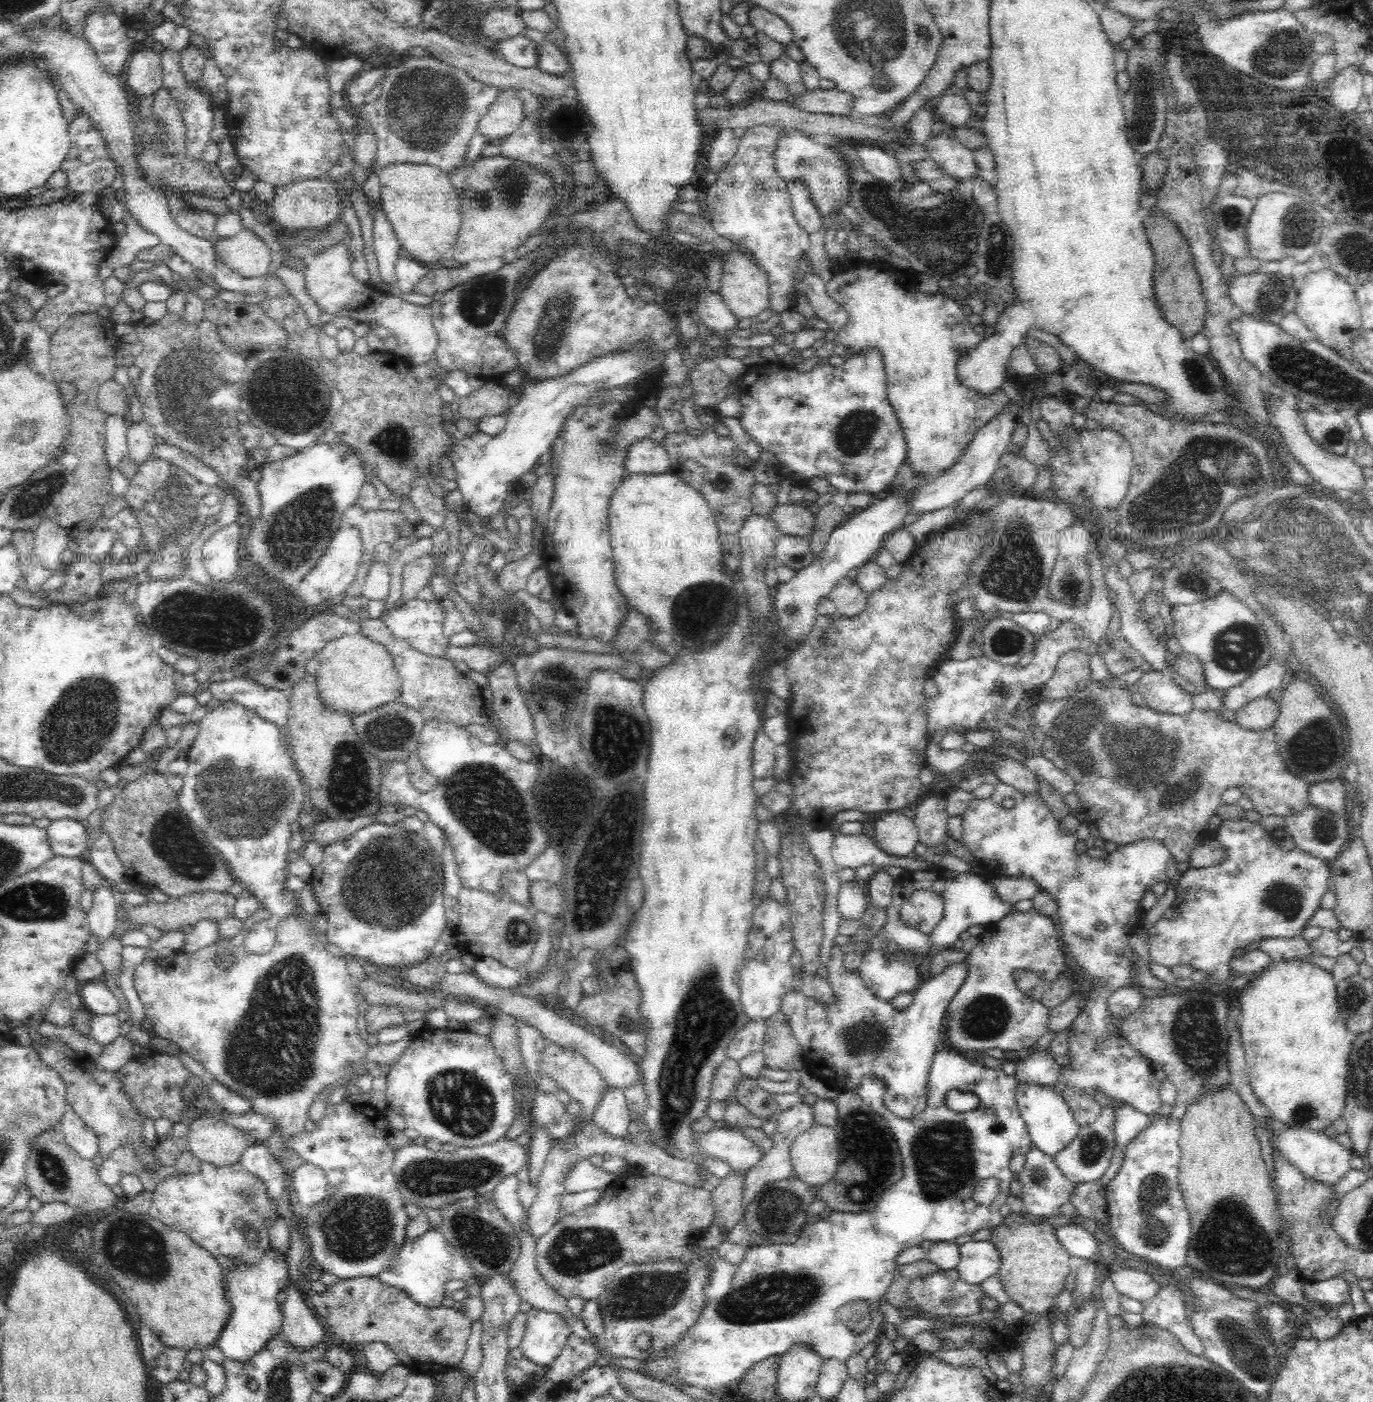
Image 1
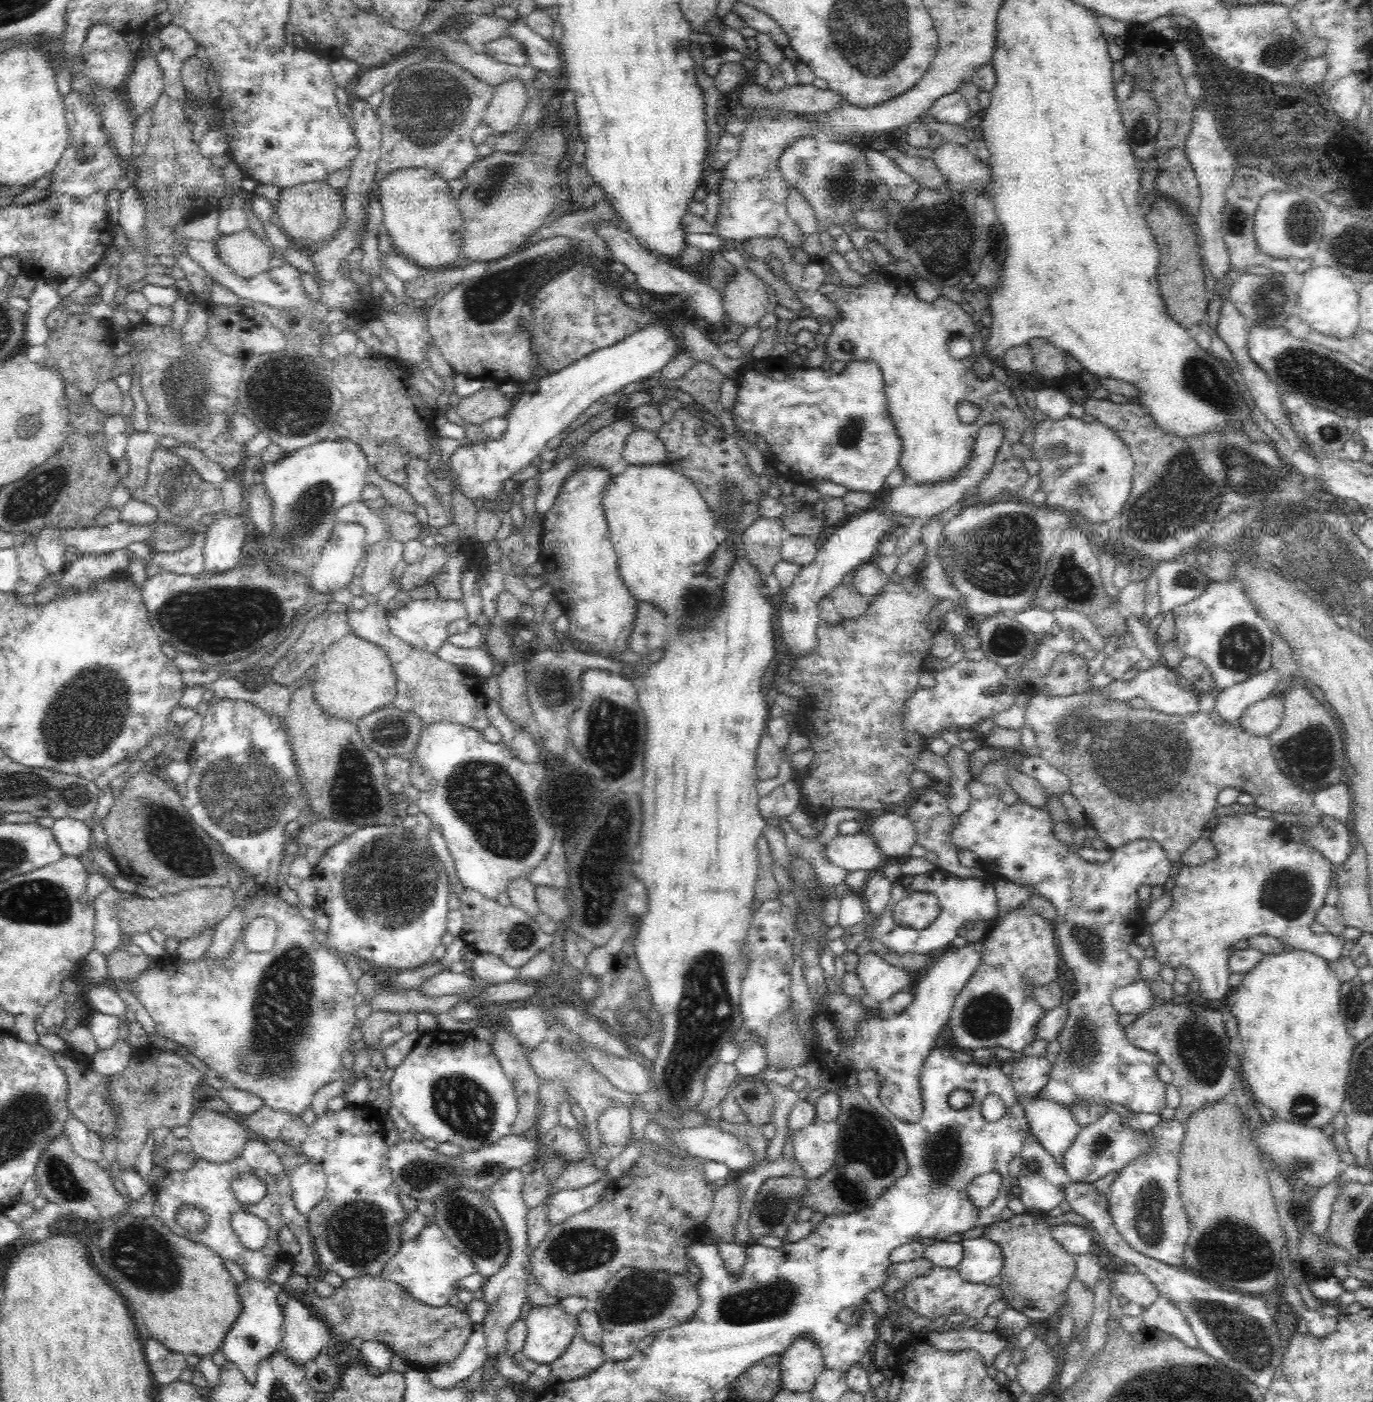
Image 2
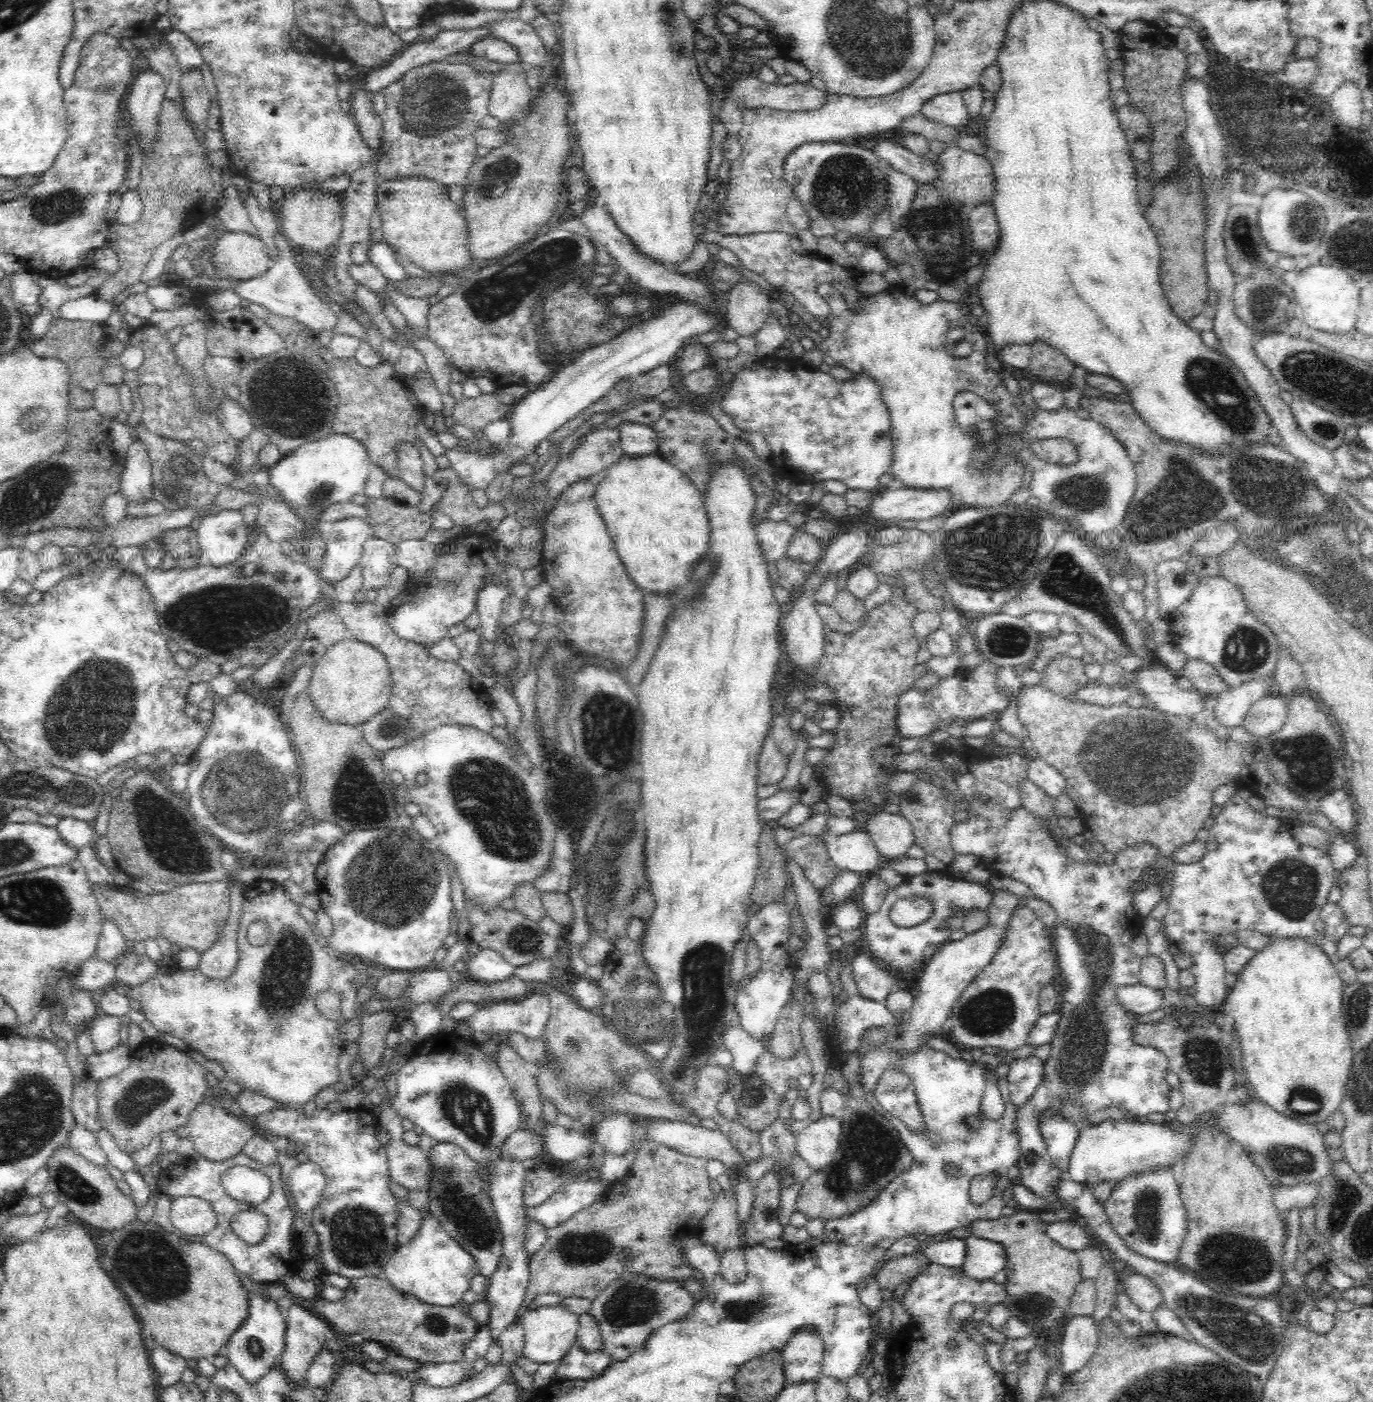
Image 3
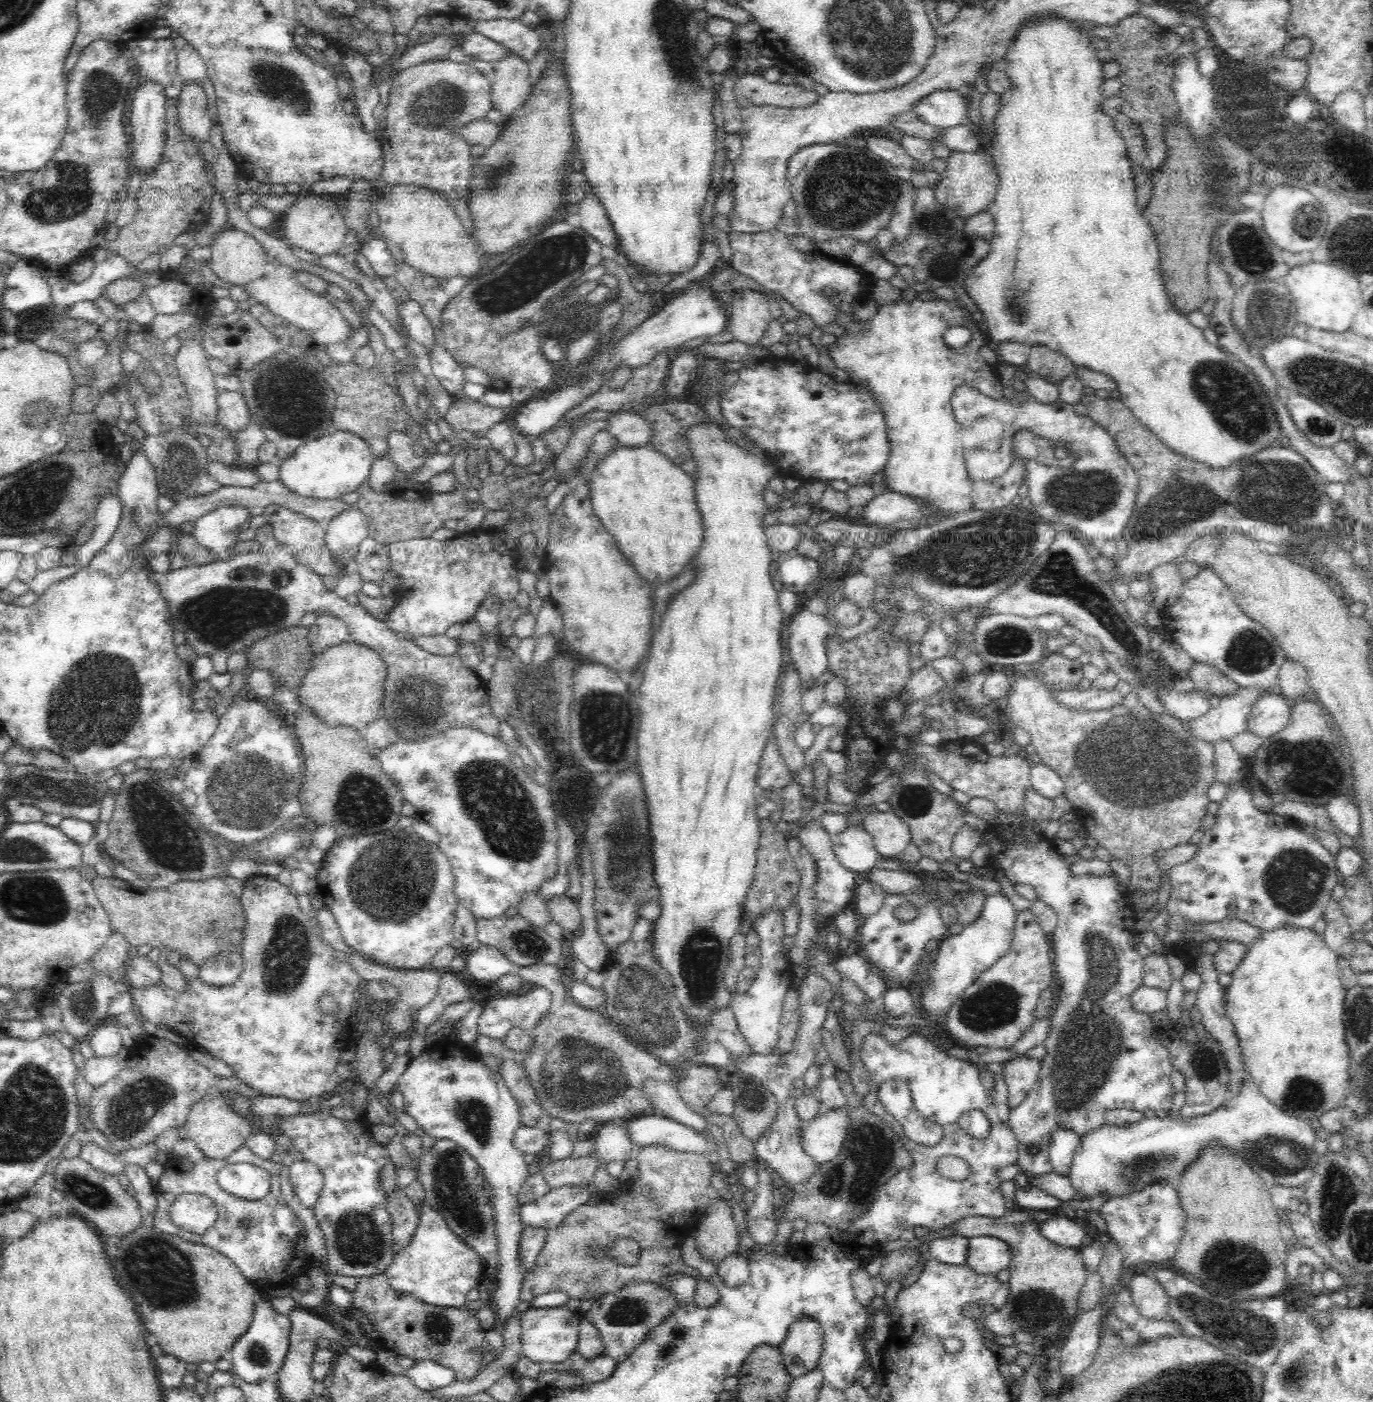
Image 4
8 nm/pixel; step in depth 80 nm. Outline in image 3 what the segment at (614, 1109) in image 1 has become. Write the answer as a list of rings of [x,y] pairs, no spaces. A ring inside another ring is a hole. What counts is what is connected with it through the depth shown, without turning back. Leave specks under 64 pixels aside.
[[[626,1113],[610,1114],[596,1122],[593,1128],[596,1136],[594,1142],[602,1148],[605,1156],[622,1158],[634,1145],[633,1118]]]

